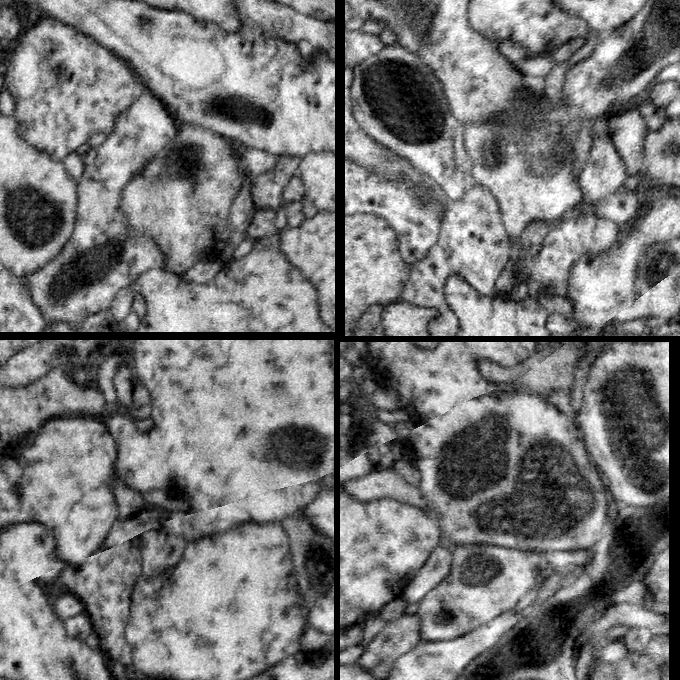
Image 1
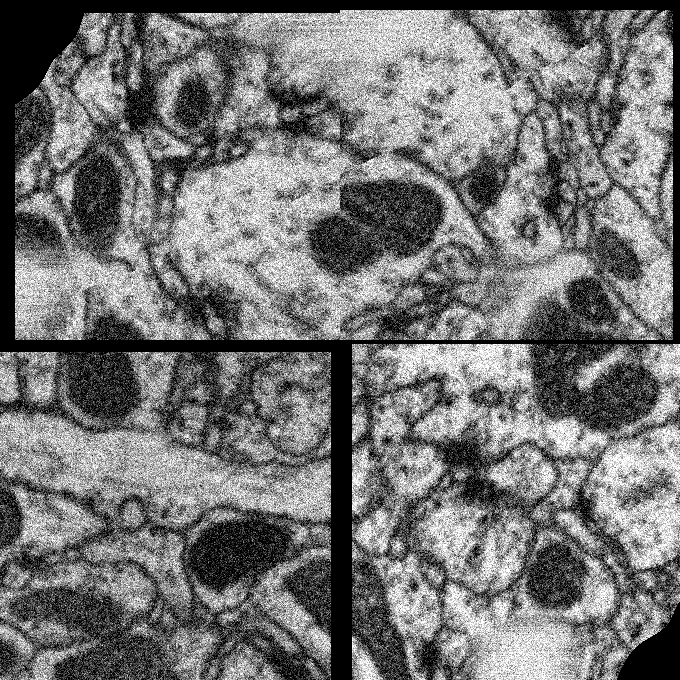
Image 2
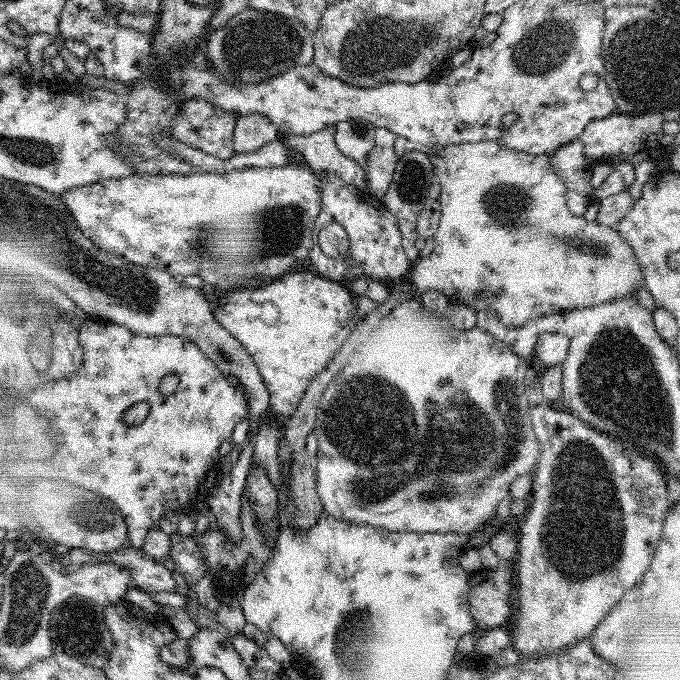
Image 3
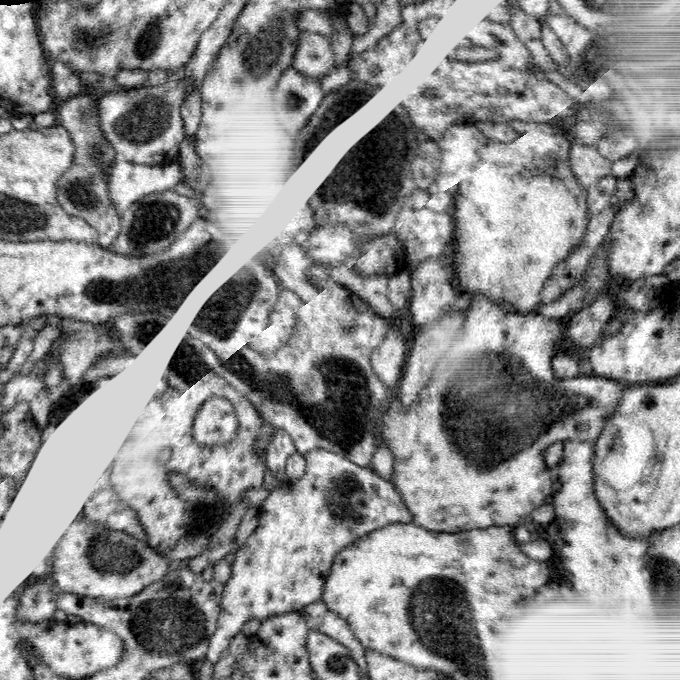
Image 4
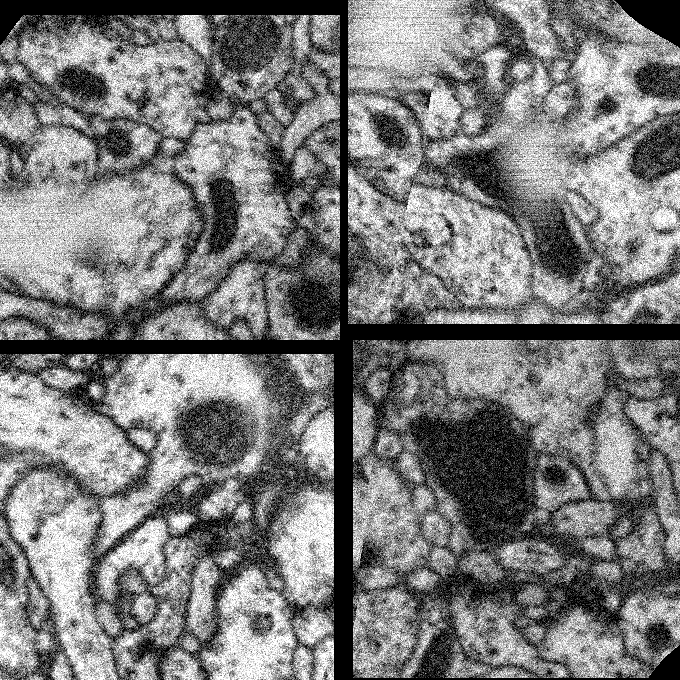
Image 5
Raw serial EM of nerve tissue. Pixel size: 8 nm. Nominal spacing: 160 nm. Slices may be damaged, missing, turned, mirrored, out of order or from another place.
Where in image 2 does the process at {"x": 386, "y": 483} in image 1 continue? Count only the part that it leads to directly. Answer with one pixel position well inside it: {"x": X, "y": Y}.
{"x": 294, "y": 238}

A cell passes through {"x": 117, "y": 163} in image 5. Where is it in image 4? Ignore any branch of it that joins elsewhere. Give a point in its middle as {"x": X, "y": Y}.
{"x": 333, "y": 664}

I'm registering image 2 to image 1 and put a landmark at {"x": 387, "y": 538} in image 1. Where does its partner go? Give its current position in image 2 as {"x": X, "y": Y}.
{"x": 529, "y": 227}

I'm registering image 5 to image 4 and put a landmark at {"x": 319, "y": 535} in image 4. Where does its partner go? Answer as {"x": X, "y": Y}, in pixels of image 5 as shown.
{"x": 226, "y": 191}

